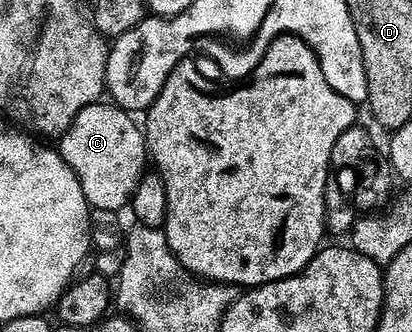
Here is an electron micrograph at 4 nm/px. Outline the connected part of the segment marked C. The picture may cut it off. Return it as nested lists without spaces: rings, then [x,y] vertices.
[[[95,103],[84,107],[72,119],[56,148],[64,163],[80,179],[86,201],[95,209],[121,210],[129,202],[148,165],[146,138],[127,110],[113,103]]]

